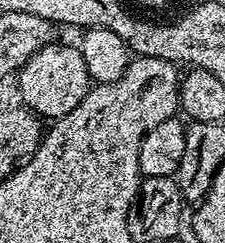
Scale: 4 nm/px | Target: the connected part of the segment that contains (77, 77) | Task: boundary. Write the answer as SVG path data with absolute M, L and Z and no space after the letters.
M51 43L36 51L22 66L18 77L18 89L22 92L25 108L38 114L39 118L57 119L68 115L80 99L92 88L88 67L84 67L81 48Z

